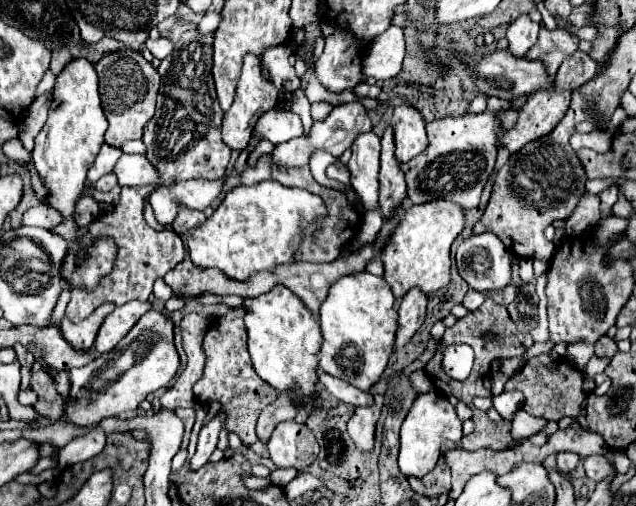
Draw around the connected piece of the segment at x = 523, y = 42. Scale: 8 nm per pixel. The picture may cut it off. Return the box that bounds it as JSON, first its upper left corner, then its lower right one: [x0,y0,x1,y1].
[507,16,541,58]

